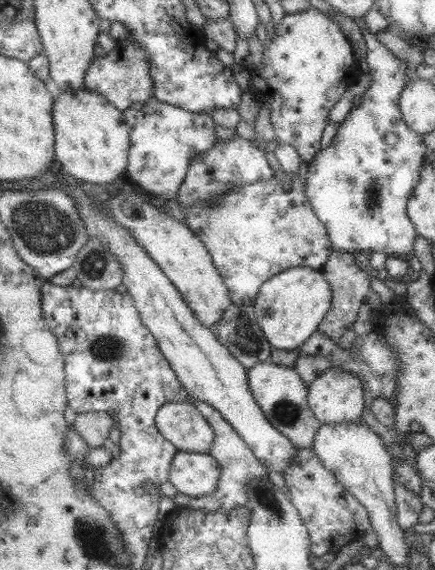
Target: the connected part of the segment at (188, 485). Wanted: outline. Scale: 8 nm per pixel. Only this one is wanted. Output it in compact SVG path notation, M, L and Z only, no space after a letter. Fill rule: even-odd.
M180 451L174 458L171 483L184 497L209 496L220 488L221 467L213 454Z

